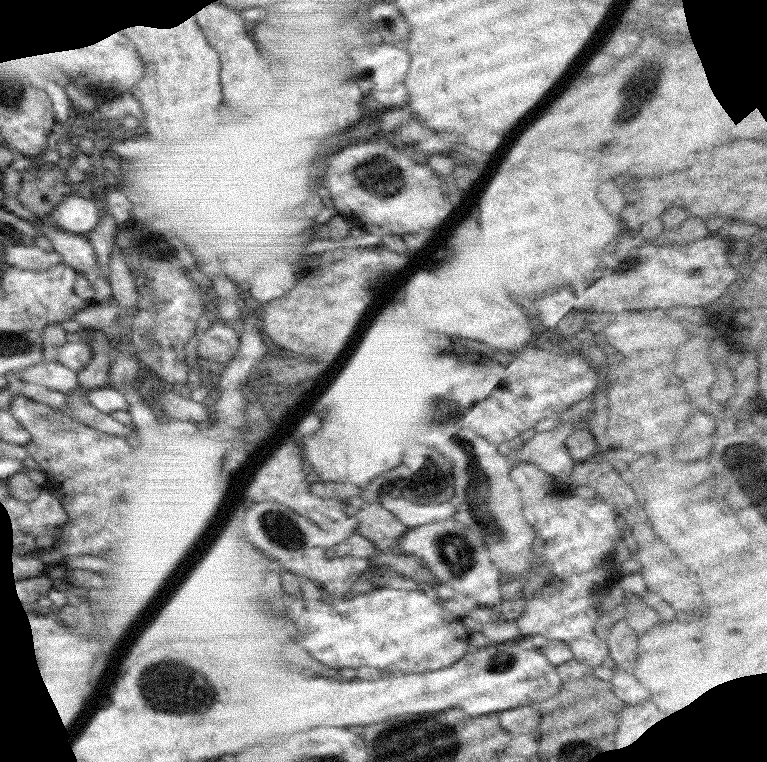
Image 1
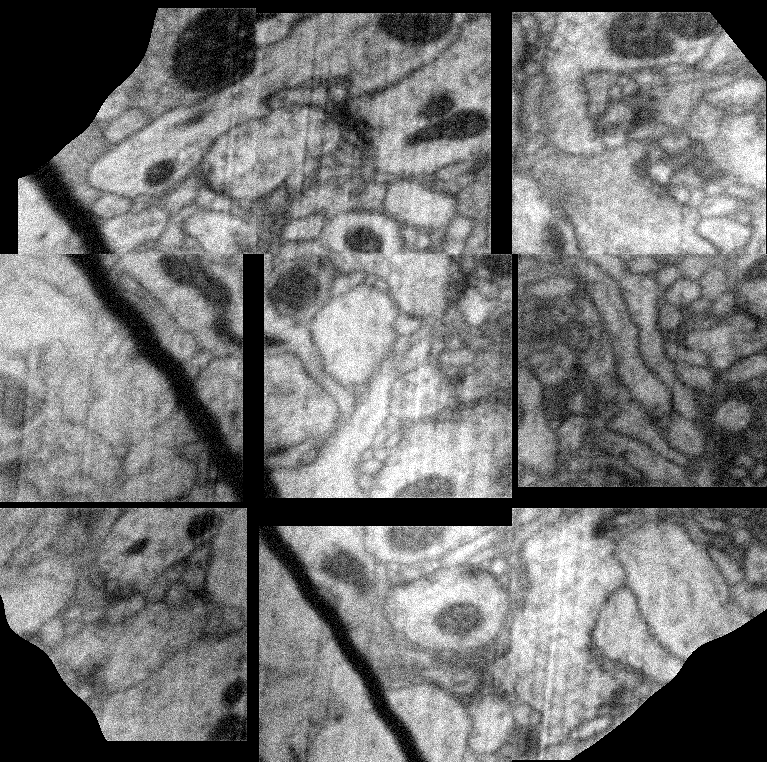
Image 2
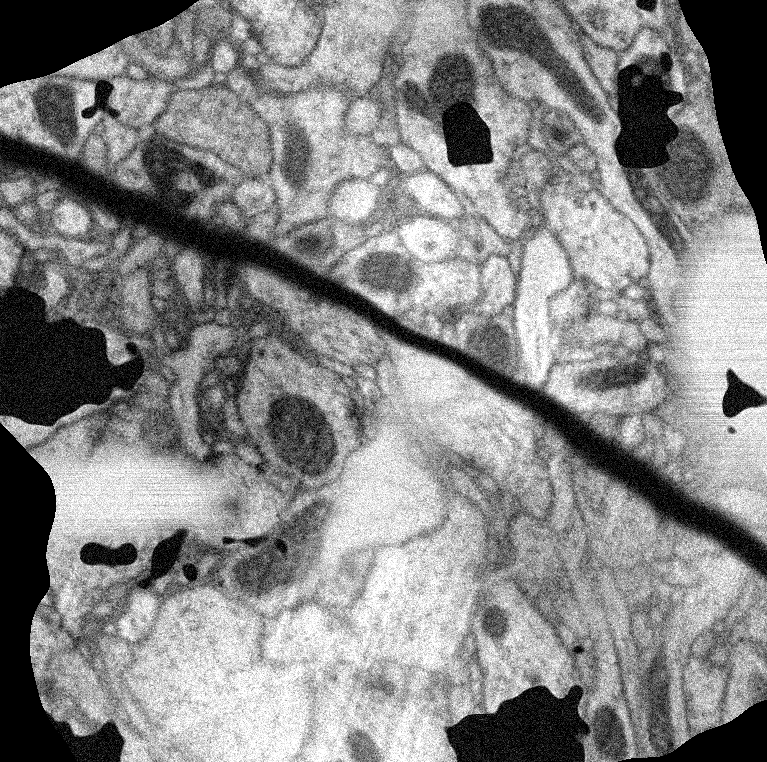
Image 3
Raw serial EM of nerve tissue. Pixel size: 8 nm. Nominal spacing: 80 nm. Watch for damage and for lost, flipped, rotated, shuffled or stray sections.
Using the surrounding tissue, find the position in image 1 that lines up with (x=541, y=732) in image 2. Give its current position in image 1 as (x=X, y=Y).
(x=351, y=20)

